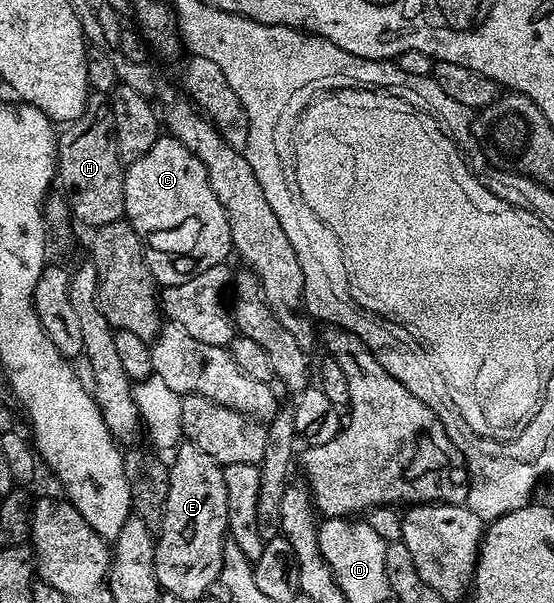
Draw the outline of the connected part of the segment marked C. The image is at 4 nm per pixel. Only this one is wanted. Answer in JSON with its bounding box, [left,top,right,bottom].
[123,134,232,286]

